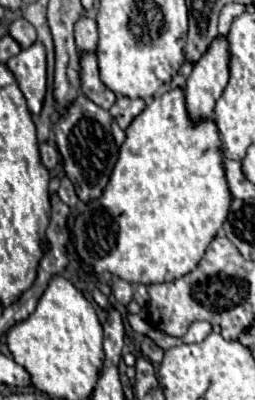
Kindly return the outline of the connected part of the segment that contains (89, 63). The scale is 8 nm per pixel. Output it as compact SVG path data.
M93 52L81 58L81 88L89 100L93 100L97 106L105 110L109 110L115 104L115 94L99 78L97 56Z

